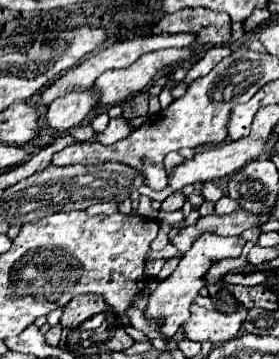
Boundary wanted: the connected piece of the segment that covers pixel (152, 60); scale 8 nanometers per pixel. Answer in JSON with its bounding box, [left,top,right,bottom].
[93,48,191,106]

